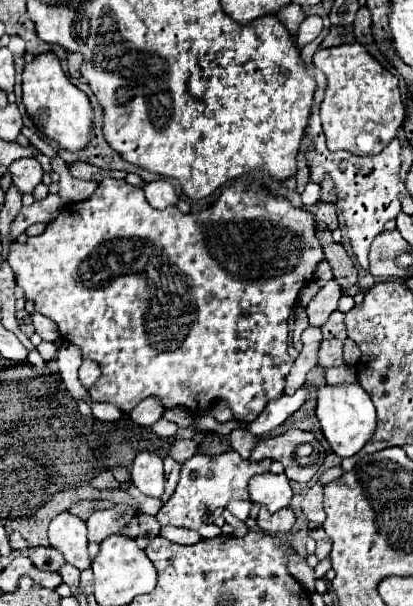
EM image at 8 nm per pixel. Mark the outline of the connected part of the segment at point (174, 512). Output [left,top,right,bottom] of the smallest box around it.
[157,451,271,539]

